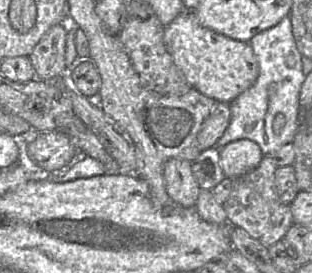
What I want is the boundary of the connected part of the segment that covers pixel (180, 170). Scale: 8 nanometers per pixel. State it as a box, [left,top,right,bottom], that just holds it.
[163,159,201,206]

